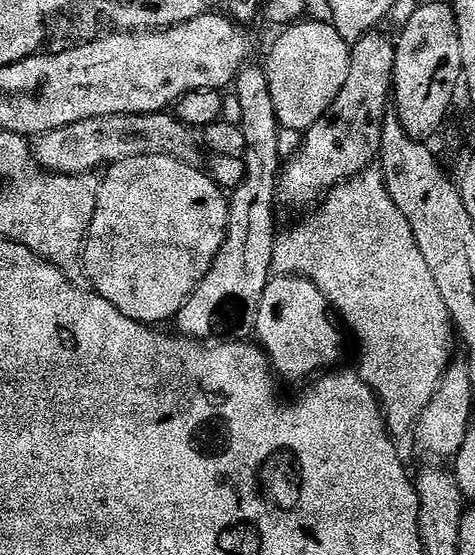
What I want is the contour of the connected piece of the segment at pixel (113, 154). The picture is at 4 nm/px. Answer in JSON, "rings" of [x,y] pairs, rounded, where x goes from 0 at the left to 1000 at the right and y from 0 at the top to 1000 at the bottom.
{"rings":[[[347,200],[173,214],[173,222],[147,222],[103,240],[86,240],[74,249],[65,270],[86,306],[154,319],[202,312],[244,290],[299,279],[349,279],[387,295],[419,299],[425,261],[406,234],[385,225],[360,202]]]}

